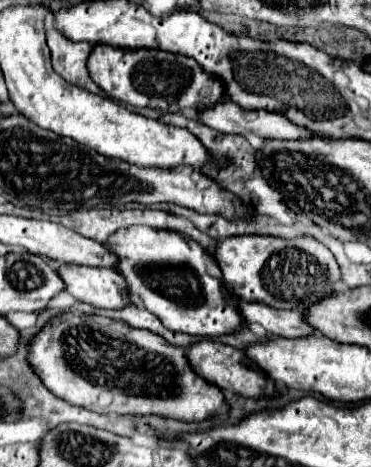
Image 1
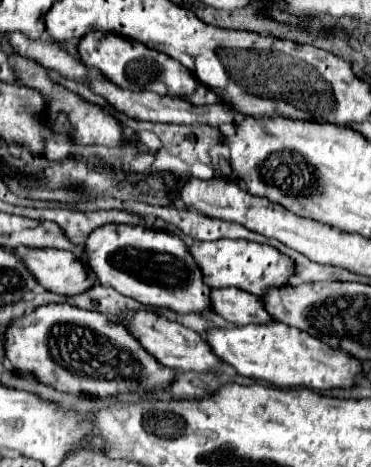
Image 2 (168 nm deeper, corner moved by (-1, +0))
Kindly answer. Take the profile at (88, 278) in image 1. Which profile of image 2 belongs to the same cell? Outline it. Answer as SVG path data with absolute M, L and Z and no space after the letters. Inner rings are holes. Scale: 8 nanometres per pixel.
M49 247L27 249L27 253L21 255L21 261L43 289L59 295L75 295L91 289L91 285L97 283L91 269L87 269L87 265L71 251Z

